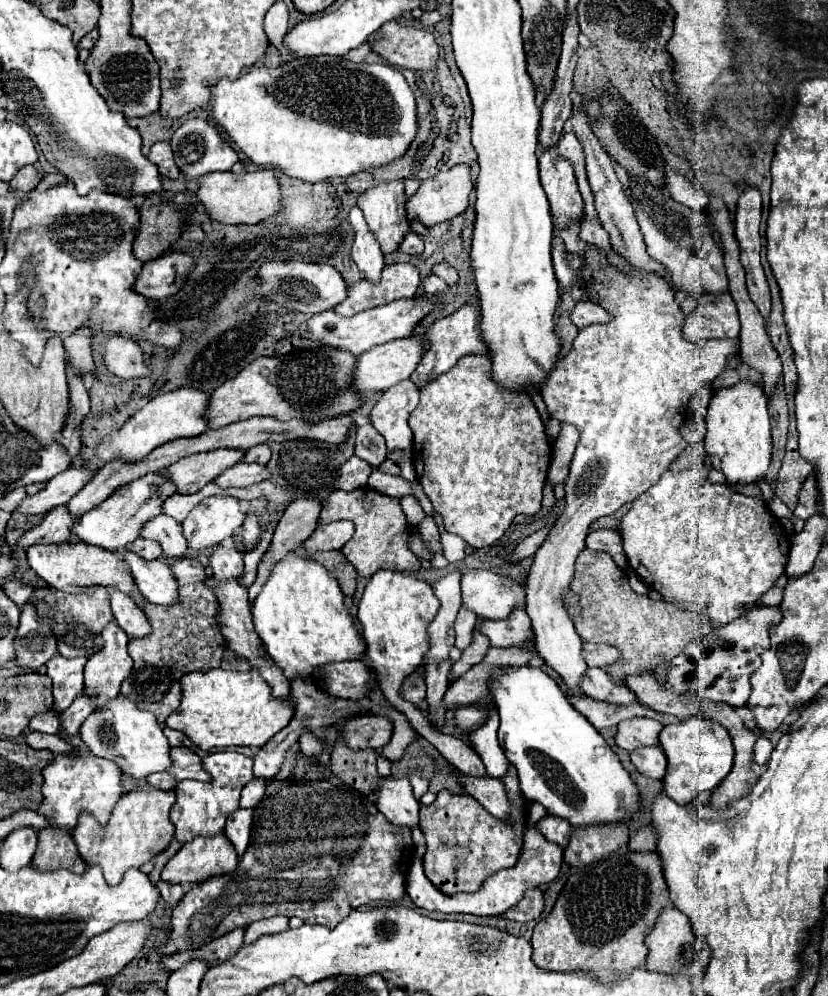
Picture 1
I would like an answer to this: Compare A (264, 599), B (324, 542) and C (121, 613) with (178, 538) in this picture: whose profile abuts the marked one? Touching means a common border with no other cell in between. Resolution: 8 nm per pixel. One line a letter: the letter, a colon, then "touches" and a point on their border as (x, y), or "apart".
A: apart
B: apart
C: apart

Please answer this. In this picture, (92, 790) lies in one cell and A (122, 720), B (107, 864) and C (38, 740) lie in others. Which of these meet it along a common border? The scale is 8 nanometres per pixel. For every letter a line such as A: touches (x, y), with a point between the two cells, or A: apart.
A: touches (101, 756)
B: touches (96, 816)
C: touches (65, 742)

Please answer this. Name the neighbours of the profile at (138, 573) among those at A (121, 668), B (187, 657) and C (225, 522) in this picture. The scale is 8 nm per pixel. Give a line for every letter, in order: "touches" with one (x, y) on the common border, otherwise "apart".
A: apart
B: touches (167, 604)
C: apart

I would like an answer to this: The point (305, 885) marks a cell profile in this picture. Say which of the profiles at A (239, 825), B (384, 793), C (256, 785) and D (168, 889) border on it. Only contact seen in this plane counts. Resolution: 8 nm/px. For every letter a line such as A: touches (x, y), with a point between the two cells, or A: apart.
A: touches (245, 849)
B: touches (393, 824)
C: touches (263, 794)
D: touches (181, 899)

